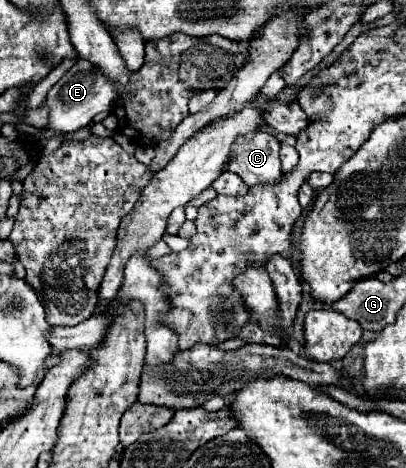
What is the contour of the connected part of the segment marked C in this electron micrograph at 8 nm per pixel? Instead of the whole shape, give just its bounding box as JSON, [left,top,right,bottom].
[225,131,283,187]

